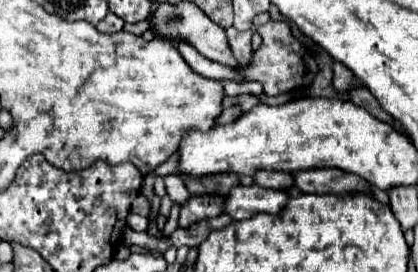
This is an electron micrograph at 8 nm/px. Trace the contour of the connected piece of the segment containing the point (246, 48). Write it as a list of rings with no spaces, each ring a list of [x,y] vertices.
[[[228,28],[226,30],[226,36],[228,36],[228,42],[230,42],[230,48],[234,52],[234,58],[238,60],[238,64],[242,68],[246,68],[254,56],[254,50],[252,50],[252,44],[250,44],[250,36],[252,32],[246,30],[246,32],[238,32],[236,28]]]

